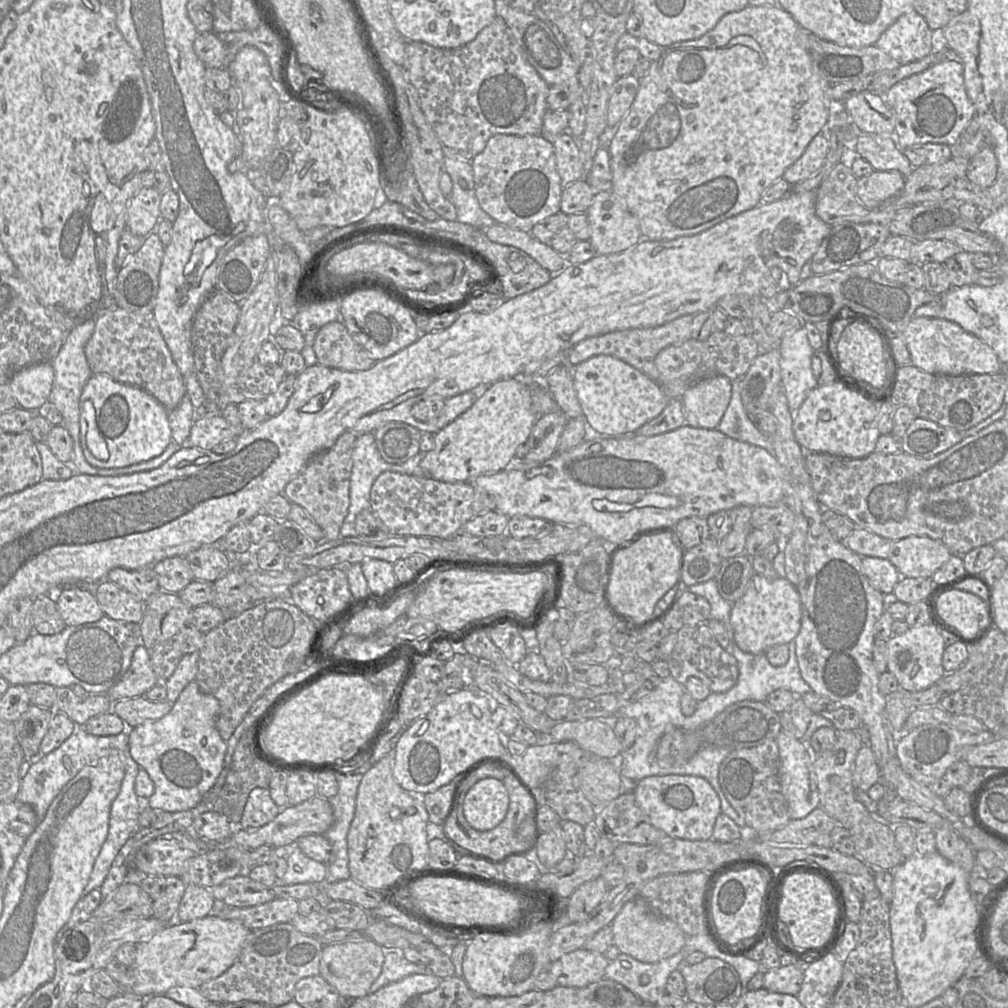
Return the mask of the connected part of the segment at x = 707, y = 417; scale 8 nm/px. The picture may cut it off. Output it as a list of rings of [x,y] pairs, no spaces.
[[[714,376],[690,386],[682,395],[685,424],[695,428],[716,429],[732,396],[732,381]]]

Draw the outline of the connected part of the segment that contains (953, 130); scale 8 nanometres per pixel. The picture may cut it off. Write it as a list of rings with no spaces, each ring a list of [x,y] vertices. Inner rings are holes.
[[[945,58],[897,82],[884,97],[895,116],[894,138],[901,150],[927,143],[953,146],[975,117],[965,88],[964,66],[958,58]]]

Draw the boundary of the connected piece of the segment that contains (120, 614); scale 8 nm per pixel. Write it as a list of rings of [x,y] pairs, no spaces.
[[[103,580],[96,585],[95,597],[106,616],[120,622],[140,624],[144,602],[118,585]]]

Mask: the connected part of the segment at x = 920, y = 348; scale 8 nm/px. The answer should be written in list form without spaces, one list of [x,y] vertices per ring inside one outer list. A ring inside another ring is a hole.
[[[914,316],[901,336],[912,365],[927,373],[951,376],[1001,373],[1000,361],[993,349],[954,322]]]

